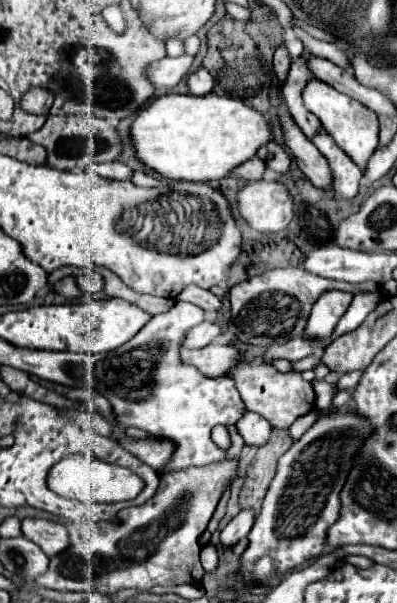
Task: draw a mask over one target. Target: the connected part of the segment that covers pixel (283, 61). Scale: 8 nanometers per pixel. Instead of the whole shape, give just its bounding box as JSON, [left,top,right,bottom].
[273,43,291,81]

